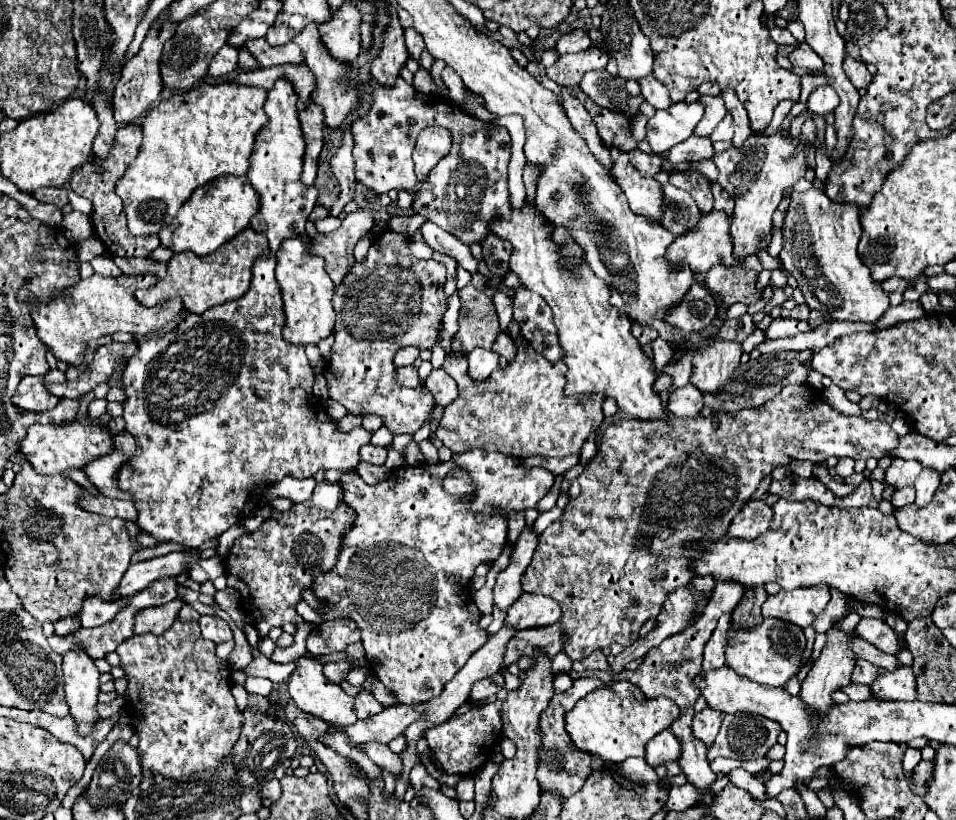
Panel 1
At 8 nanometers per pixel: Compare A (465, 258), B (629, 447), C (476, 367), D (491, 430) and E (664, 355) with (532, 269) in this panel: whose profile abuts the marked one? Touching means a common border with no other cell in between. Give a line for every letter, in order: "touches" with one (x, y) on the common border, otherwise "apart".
A: apart
B: touches (646, 419)
C: apart
D: touches (577, 395)
E: touches (653, 364)

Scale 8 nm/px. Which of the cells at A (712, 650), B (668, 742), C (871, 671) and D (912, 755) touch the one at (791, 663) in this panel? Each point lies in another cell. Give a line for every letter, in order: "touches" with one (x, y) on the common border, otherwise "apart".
A: touches (725, 645)
B: apart
C: apart
D: apart

